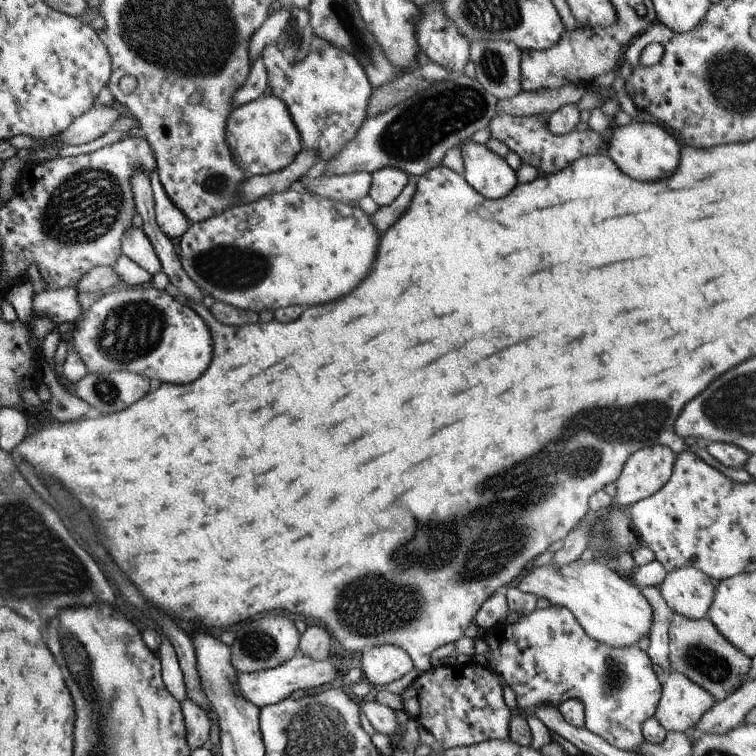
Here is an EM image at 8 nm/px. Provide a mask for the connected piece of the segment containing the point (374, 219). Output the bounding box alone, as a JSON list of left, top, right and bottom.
[368,175,416,234]

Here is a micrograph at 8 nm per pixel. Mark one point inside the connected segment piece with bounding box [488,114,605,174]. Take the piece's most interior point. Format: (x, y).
(528, 137)

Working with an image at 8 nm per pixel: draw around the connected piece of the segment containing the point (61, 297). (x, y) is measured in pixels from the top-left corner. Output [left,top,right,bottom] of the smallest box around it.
[31,287,81,327]

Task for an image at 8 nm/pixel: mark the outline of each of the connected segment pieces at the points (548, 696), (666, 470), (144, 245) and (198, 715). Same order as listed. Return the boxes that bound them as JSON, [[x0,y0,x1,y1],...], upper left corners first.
[[483,605,661,752],[614,445,676,508],[120,225,160,276],[180,697,212,751]]

